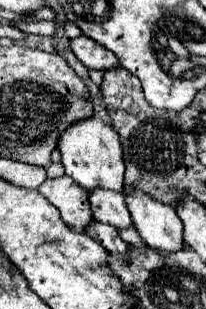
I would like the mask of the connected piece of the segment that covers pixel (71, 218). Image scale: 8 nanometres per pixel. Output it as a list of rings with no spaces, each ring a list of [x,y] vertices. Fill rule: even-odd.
[[[69,176],[57,180],[45,180],[39,192],[59,208],[61,218],[77,232],[83,232],[83,226],[91,220],[91,208],[87,206],[87,192],[75,184]]]

